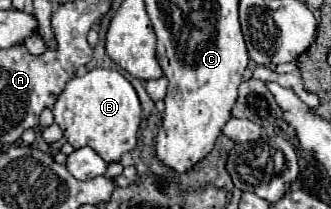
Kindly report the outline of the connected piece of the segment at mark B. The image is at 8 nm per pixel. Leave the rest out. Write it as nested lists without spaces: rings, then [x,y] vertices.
[[[92,69],[82,77],[74,77],[66,85],[52,113],[56,125],[60,125],[66,141],[74,149],[88,145],[106,163],[114,163],[120,161],[124,153],[130,153],[134,149],[142,107],[134,87],[122,73],[114,69]]]

